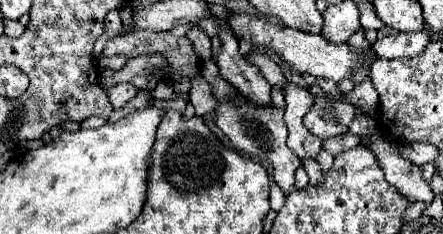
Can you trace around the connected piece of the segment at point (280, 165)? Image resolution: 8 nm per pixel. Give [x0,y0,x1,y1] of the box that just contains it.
[201,60,300,195]

